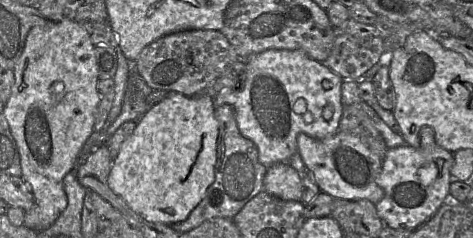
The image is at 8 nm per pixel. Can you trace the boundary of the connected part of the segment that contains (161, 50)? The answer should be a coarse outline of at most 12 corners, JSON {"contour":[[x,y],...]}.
{"contour":[[220,30],[145,46],[151,89],[194,96],[243,59]]}

